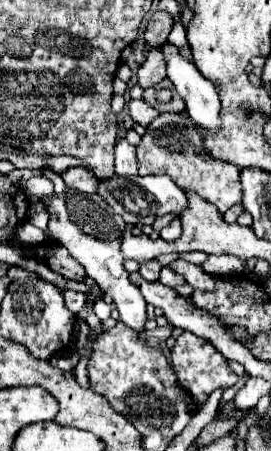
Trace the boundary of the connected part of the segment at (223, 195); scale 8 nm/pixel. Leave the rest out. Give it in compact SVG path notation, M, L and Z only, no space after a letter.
M162 112L156 122L146 128L146 134L138 144L138 174L166 174L180 188L194 190L204 200L212 202L220 214L238 204L242 198L240 166L212 158L204 148L202 134L196 130L196 124L186 112Z

